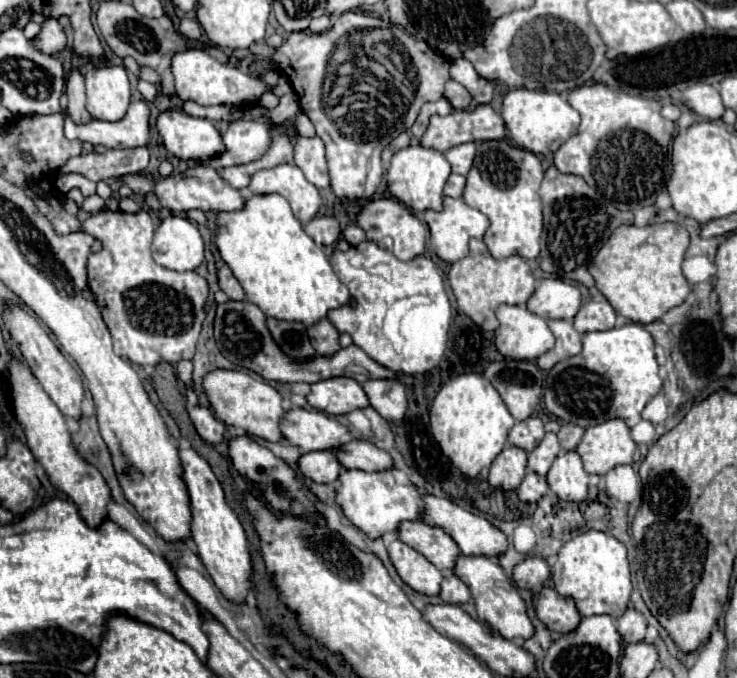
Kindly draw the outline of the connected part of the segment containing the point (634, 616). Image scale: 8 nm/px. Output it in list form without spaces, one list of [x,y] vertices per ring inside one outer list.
[[[628,608],[624,612],[624,616],[620,616],[616,620],[616,626],[618,626],[618,634],[622,636],[622,642],[624,644],[636,644],[636,642],[642,642],[644,640],[646,620],[634,608]]]

